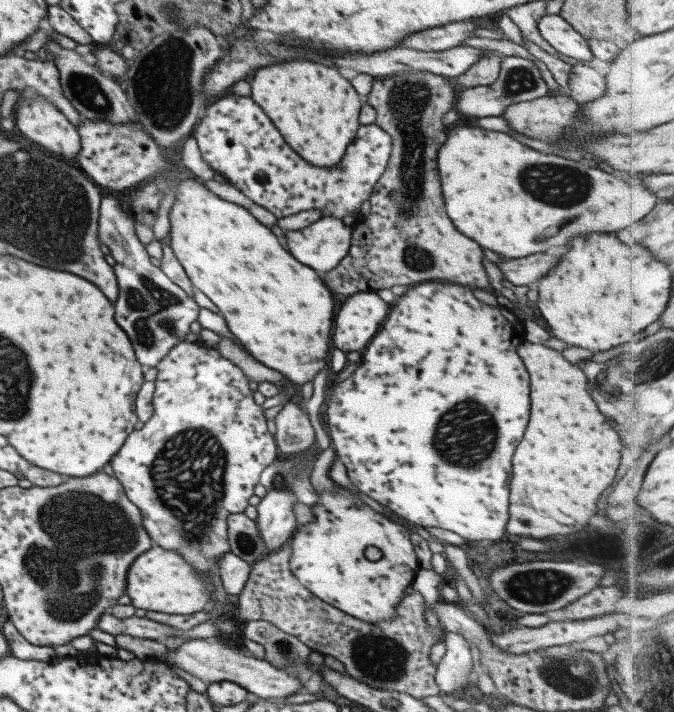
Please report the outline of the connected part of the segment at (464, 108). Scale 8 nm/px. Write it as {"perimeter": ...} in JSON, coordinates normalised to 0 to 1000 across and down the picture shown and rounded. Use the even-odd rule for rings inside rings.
{"perimeter":[[[746,79],[743,83],[739,108],[723,121],[703,121],[680,126],[674,139],[674,152],[678,159],[705,163],[714,169],[718,163],[742,163],[757,146],[779,143],[812,132],[813,125],[803,111],[797,93],[783,83]]]}

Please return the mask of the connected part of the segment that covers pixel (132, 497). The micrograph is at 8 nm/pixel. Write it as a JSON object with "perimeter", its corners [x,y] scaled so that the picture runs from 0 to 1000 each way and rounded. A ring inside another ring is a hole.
{"perimeter":[[[266,480],[233,508],[233,514],[228,517],[233,521],[233,528],[226,535],[230,548],[227,551],[227,562],[224,562],[224,587],[206,604],[194,607],[185,615],[182,626],[168,638],[168,643],[163,643],[162,653],[165,654],[168,670],[180,678],[187,698],[200,711],[206,711],[209,728],[212,728],[212,742],[218,744],[224,758],[233,767],[245,770],[245,772],[263,772],[266,778],[272,778],[272,787],[279,789],[291,801],[291,805],[297,806],[297,810],[303,812],[312,831],[312,846],[316,848],[320,846],[320,841],[318,840],[313,806],[307,801],[316,801],[316,795],[320,799],[320,787],[326,785],[328,779],[341,775],[334,733],[337,722],[361,721],[361,716],[366,713],[366,701],[375,697],[375,683],[383,678],[387,663],[409,647],[411,628],[407,612],[393,600],[395,587],[390,584],[390,576],[375,563],[374,551],[366,541],[368,532],[361,528],[361,522],[352,514],[346,514],[343,508],[328,503],[319,490],[315,492],[294,480]]]}

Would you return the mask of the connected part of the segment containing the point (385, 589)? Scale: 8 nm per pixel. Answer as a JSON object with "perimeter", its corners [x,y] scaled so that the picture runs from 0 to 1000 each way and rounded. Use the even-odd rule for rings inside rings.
{"perimeter":[[[496,681],[494,687],[491,691],[467,688],[475,698],[473,708],[461,711],[464,732],[442,737],[424,761],[432,771],[427,787],[430,802],[447,822],[484,846],[482,848],[539,874],[567,876],[588,865],[589,848],[599,838],[598,829],[610,823],[617,802],[623,798],[607,758],[607,744],[583,735],[574,725],[553,718],[531,698],[521,695],[518,688],[501,681]],[[545,767],[561,770],[565,775],[564,784],[556,788],[546,787],[539,779]]]}

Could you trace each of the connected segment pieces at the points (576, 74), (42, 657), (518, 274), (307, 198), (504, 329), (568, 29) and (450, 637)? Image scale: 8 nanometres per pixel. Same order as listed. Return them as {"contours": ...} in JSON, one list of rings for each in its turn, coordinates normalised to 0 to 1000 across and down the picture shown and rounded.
{"contours":[[[[846,91],[841,132],[859,147],[886,140],[899,128],[896,100],[868,91]]],[[[12,871],[3,876],[1,883],[4,893],[9,896],[15,919],[22,924],[70,930],[85,921],[79,909],[55,907],[40,902]]],[[[791,357],[782,362],[758,362],[737,371],[746,390],[764,402],[792,403],[816,376],[820,376],[826,362],[812,357]]],[[[343,128],[309,145],[283,191],[289,195],[298,222],[326,244],[334,256],[352,264],[381,289],[396,294],[396,298],[402,298],[411,308],[461,292],[475,295],[479,305],[491,303],[496,308],[509,306],[521,298],[533,298],[533,289],[546,281],[555,257],[571,239],[580,211],[580,195],[574,187],[553,173],[533,176],[503,230],[490,233],[488,237],[464,233],[418,195],[408,177],[399,171],[399,166],[390,160],[390,154],[372,138],[352,135]]],[[[631,395],[605,402],[601,413],[591,416],[579,427],[580,435],[567,452],[564,461],[546,480],[545,492],[536,493],[534,506],[521,528],[500,538],[494,545],[485,574],[479,579],[488,604],[490,625],[499,642],[515,662],[518,676],[531,688],[561,705],[573,715],[616,737],[628,742],[645,740],[666,744],[688,756],[691,760],[727,758],[733,760],[749,750],[752,733],[752,677],[758,669],[758,640],[767,621],[776,612],[782,584],[785,584],[785,534],[782,522],[764,497],[767,483],[776,482],[776,445],[767,438],[758,441],[755,434],[742,428],[723,430],[702,419],[693,402],[660,399],[657,396]]],[[[809,20],[797,29],[801,52],[826,73],[853,84],[880,81],[869,55],[829,21]]],[[[657,888],[660,916],[647,934],[644,956],[654,972],[672,972],[693,963],[705,949],[699,940],[697,904],[682,890]]]]}

